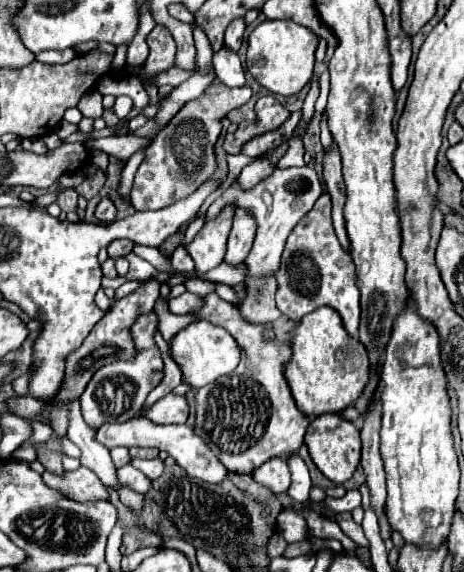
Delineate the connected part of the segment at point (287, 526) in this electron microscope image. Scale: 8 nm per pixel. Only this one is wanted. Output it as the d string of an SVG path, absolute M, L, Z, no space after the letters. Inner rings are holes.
M282 509L278 513L278 527L282 531L282 537L288 541L288 543L294 543L294 541L302 541L306 539L308 535L308 525L306 525L306 519L296 513L294 509Z

